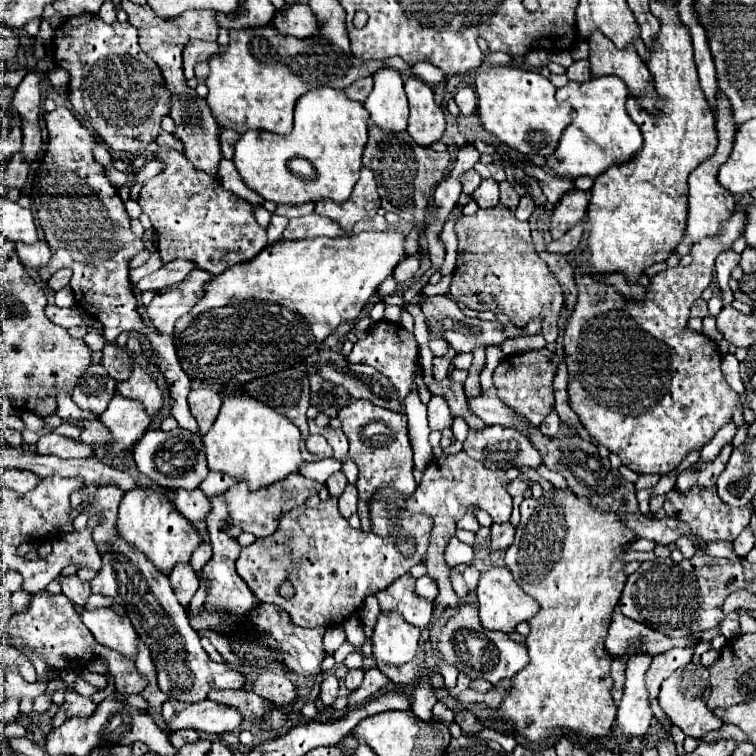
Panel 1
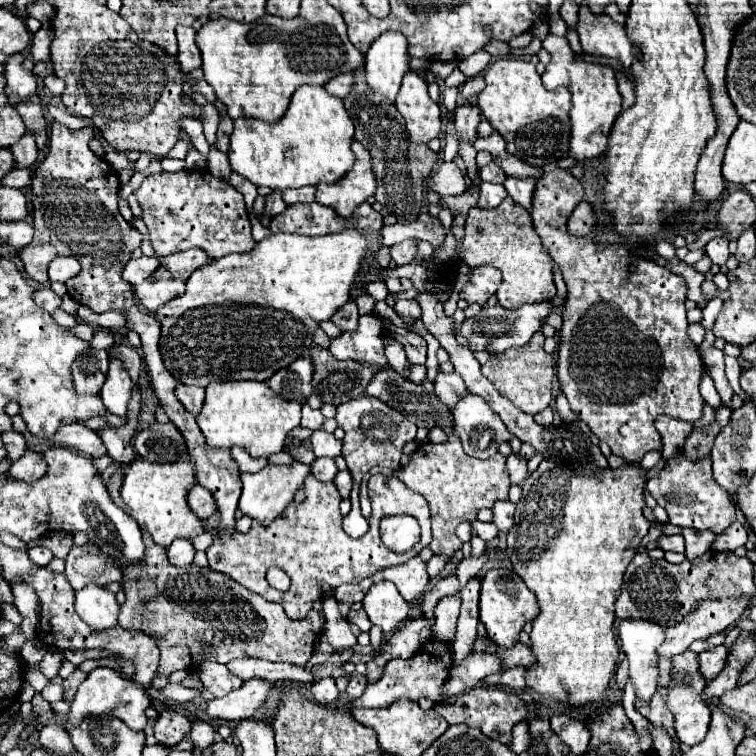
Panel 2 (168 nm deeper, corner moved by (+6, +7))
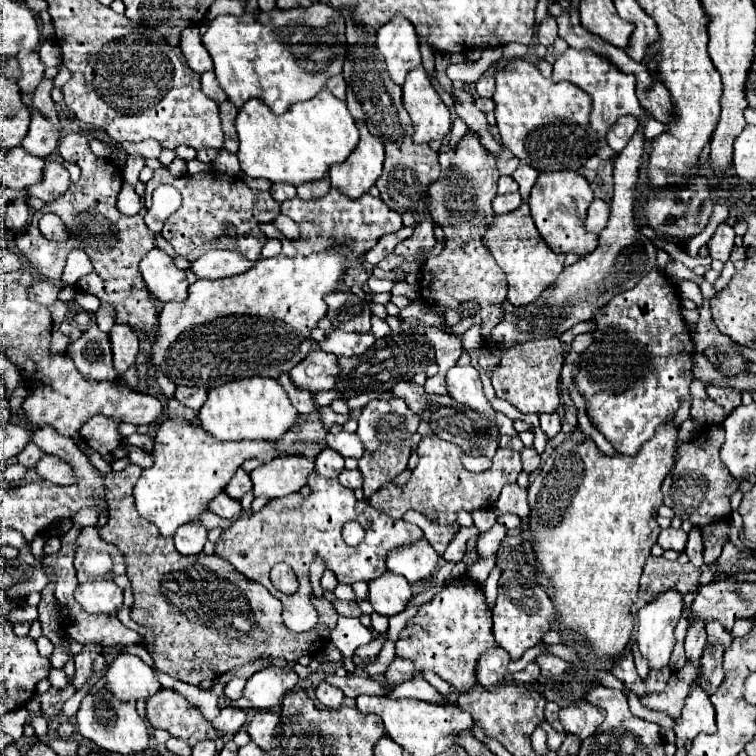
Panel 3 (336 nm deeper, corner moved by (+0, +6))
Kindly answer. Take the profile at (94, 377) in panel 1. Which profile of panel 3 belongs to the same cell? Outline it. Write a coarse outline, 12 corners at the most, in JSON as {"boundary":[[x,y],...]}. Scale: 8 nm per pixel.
{"boundary":[[90,326],[66,354],[92,382],[118,378],[108,334]]}

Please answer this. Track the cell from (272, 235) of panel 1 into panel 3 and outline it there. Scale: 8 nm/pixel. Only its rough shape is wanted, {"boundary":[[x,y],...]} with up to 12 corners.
{"boundary":[[274,184],[270,194],[276,202],[296,196],[296,188],[290,184]]}

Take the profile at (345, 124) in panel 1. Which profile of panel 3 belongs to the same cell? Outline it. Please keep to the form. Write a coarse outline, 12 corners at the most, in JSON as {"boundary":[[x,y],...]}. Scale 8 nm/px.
{"boundary":[[326,88],[282,116],[240,108],[250,178],[300,186],[358,146],[346,102]]}

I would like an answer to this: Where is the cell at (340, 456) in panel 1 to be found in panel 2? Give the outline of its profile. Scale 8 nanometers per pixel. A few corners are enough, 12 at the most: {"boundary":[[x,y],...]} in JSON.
{"boundary":[[302,405],[302,427],[320,429],[324,417]]}

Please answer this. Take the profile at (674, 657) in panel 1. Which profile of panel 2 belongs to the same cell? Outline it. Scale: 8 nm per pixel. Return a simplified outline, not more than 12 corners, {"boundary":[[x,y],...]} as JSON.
{"boundary":[[752,597],[700,601],[666,629],[660,657],[684,653],[692,641],[726,631]]}

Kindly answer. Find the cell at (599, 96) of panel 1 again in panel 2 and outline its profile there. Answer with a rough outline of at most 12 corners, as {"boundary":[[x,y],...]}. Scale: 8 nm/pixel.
{"boundary":[[550,35],[544,87],[572,93],[568,155],[602,155],[622,111],[616,71]]}

